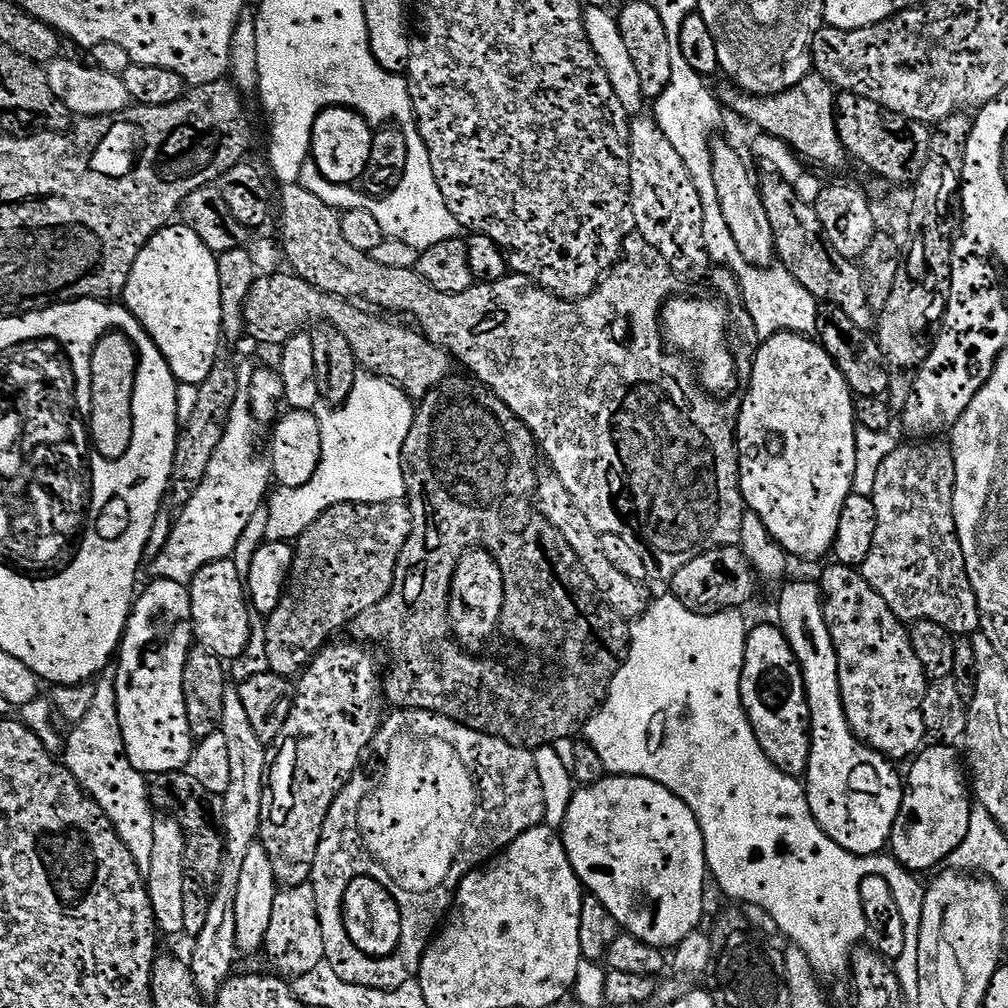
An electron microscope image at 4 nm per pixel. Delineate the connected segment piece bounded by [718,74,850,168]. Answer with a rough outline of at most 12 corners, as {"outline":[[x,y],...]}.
{"outline":[[819,74],[773,96],[732,82],[727,111],[807,161],[850,160],[836,129],[837,89]]}

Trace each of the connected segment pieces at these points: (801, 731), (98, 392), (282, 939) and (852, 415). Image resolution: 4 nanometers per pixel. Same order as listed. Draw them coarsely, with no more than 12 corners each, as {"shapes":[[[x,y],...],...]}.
{"shapes":[[[802,670],[796,680],[740,687],[770,762],[808,770],[812,724]],[[120,324],[94,350],[84,436],[120,462],[142,352]],[[311,883],[277,891],[263,951],[284,978],[325,963]],[[812,336],[756,352],[740,489],[789,557],[833,551],[857,401]]]}

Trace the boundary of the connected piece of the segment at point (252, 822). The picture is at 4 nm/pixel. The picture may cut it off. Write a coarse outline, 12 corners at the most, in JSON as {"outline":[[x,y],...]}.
{"outline":[[239,687],[222,700],[230,750],[224,791],[228,865],[194,937],[201,997],[237,971],[236,884],[263,821],[268,749]]}

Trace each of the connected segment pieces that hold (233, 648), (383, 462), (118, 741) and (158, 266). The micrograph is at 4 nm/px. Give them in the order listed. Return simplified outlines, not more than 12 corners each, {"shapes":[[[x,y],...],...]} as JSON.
{"shapes":[[[229,558],[192,580],[195,643],[225,662],[252,640],[246,577]],[[357,375],[320,416],[306,486],[267,501],[267,542],[339,504],[405,499],[413,400]],[[116,677],[68,736],[65,768],[147,872],[158,819],[124,753]],[[182,222],[138,254],[122,303],[180,384],[222,345],[217,253]]]}

